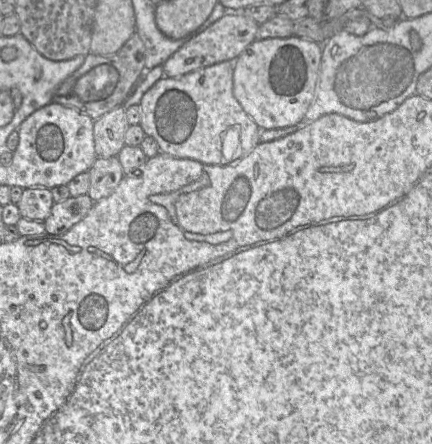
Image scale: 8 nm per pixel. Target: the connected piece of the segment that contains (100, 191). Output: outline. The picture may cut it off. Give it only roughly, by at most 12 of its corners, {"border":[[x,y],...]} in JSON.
{"border":[[117,156],[97,158],[88,170],[96,202],[114,192],[125,174]]}

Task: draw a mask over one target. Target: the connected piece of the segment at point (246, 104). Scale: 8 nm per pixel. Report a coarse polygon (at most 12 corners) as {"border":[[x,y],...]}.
{"border":[[254,40],[233,93],[261,129],[310,107],[322,44]]}

